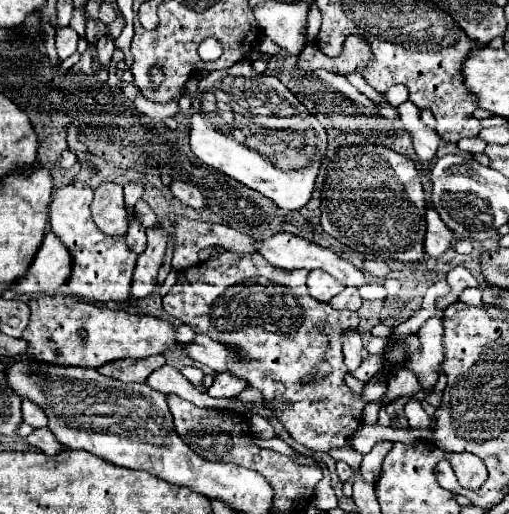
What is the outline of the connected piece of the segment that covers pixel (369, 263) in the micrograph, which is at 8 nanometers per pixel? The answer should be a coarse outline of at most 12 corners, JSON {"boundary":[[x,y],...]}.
{"boundary":[[364,261],[364,273],[386,277],[390,267],[384,261]]}

